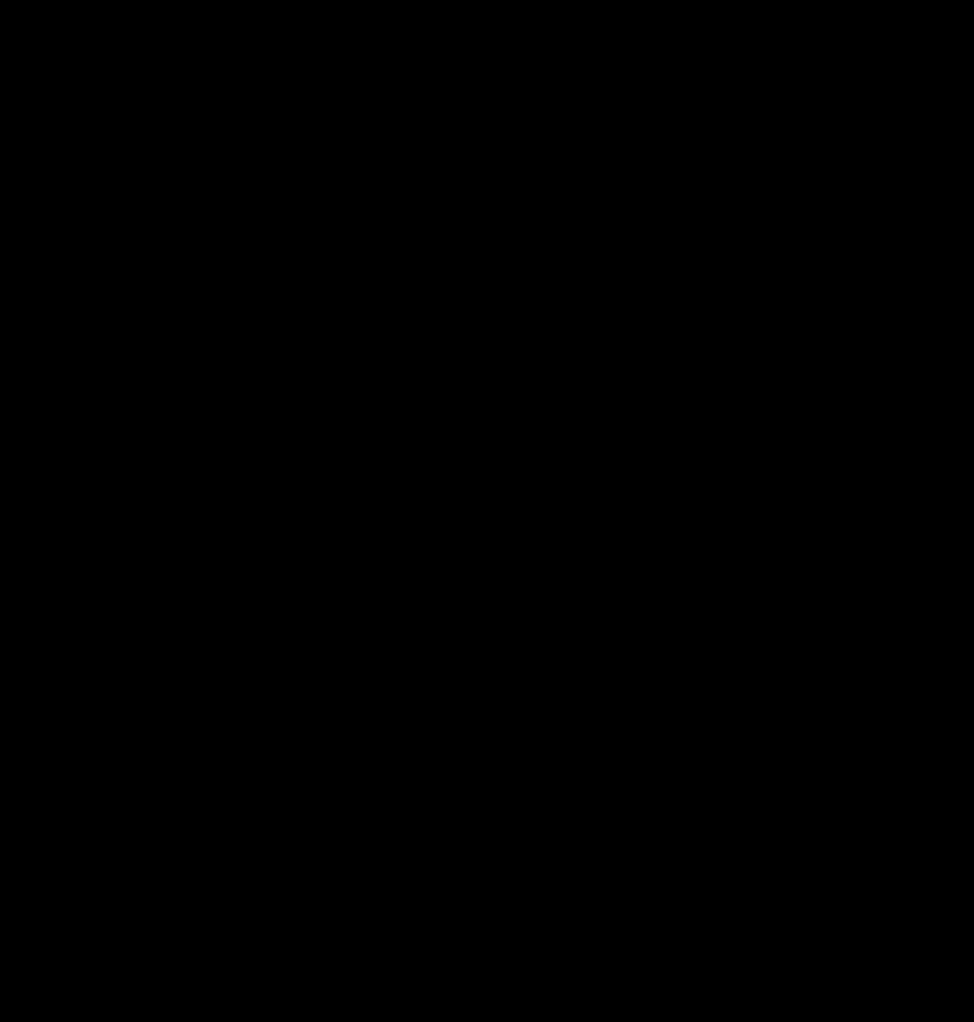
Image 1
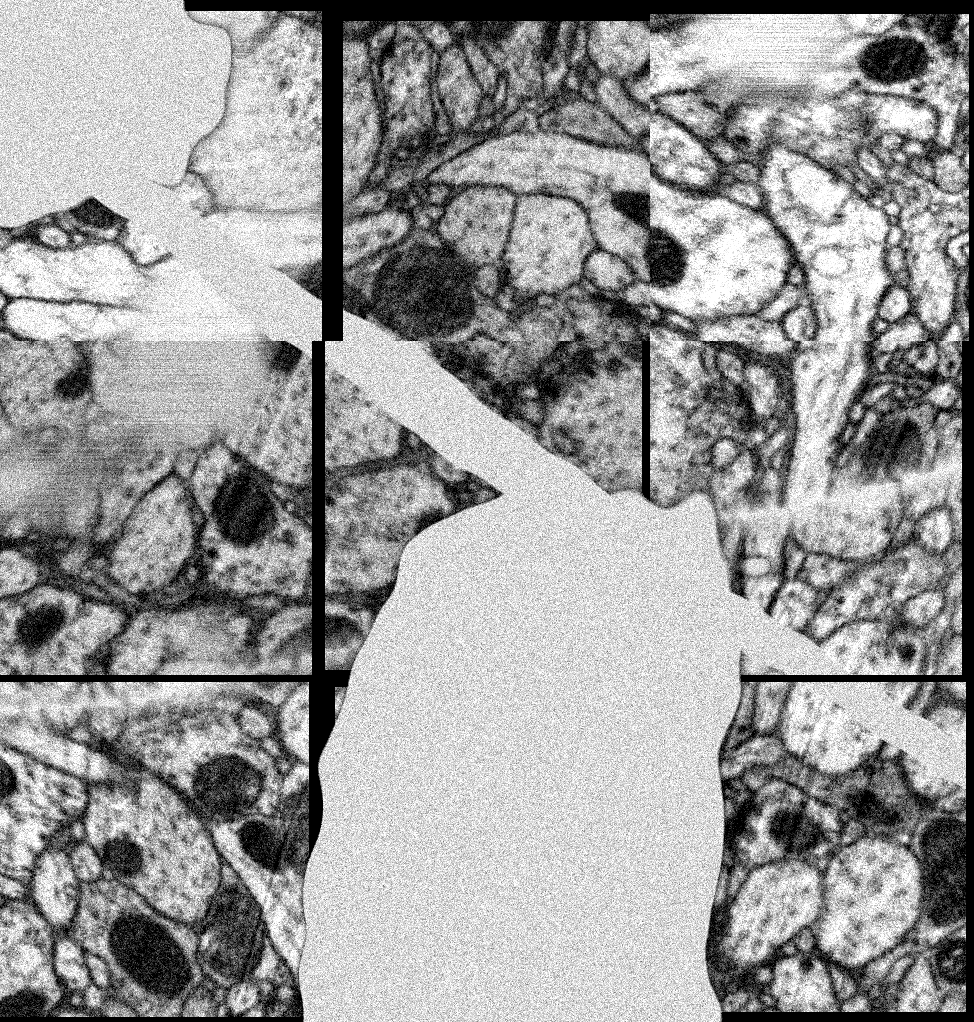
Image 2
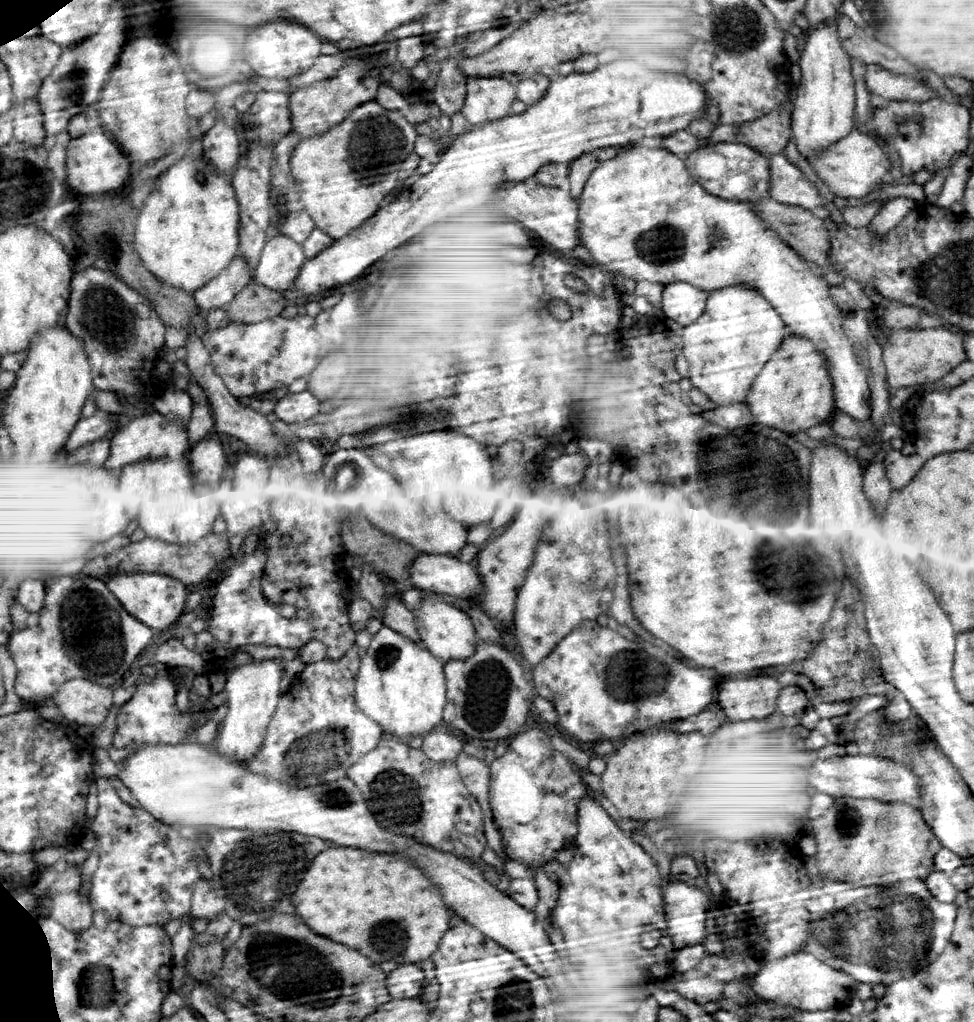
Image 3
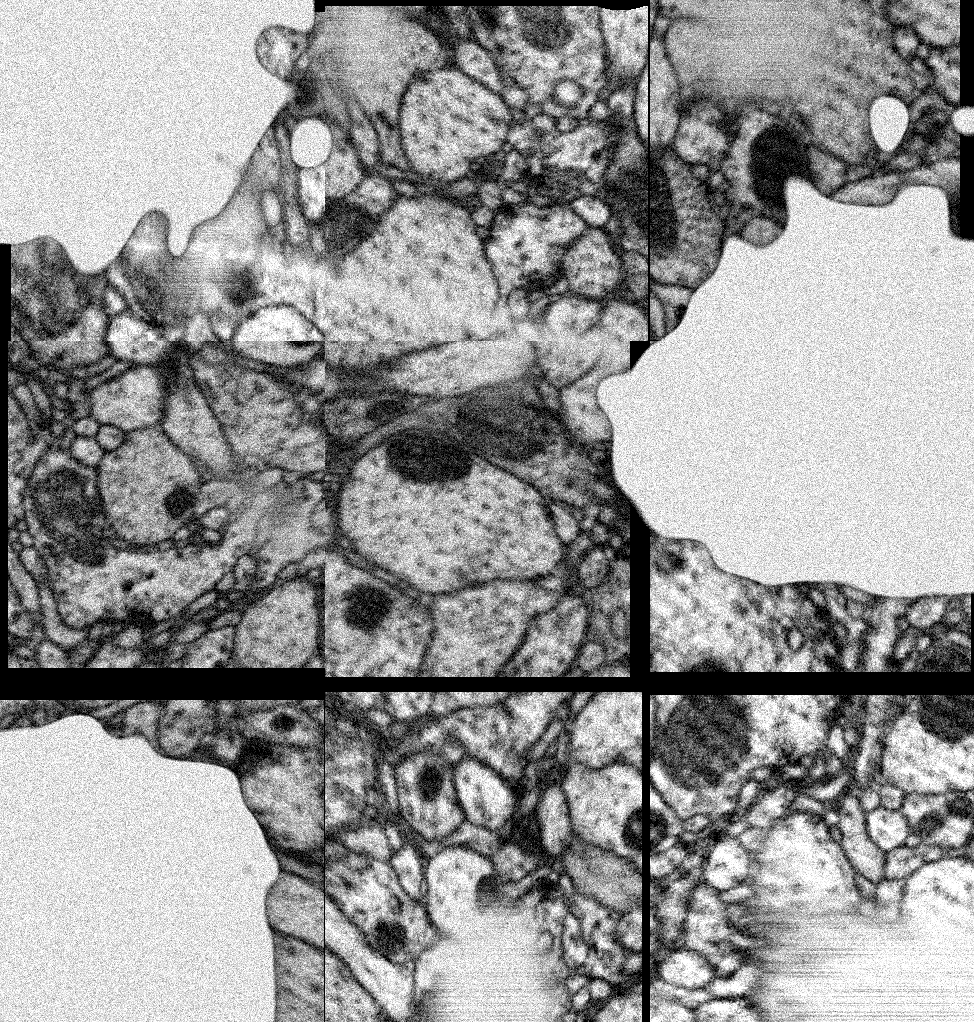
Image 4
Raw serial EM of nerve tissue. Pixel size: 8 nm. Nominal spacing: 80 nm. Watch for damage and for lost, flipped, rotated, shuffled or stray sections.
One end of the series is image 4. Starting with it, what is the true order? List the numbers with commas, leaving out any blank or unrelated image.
4, 3, 2

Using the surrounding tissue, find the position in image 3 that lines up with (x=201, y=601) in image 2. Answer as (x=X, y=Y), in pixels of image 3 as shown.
(x=575, y=748)

